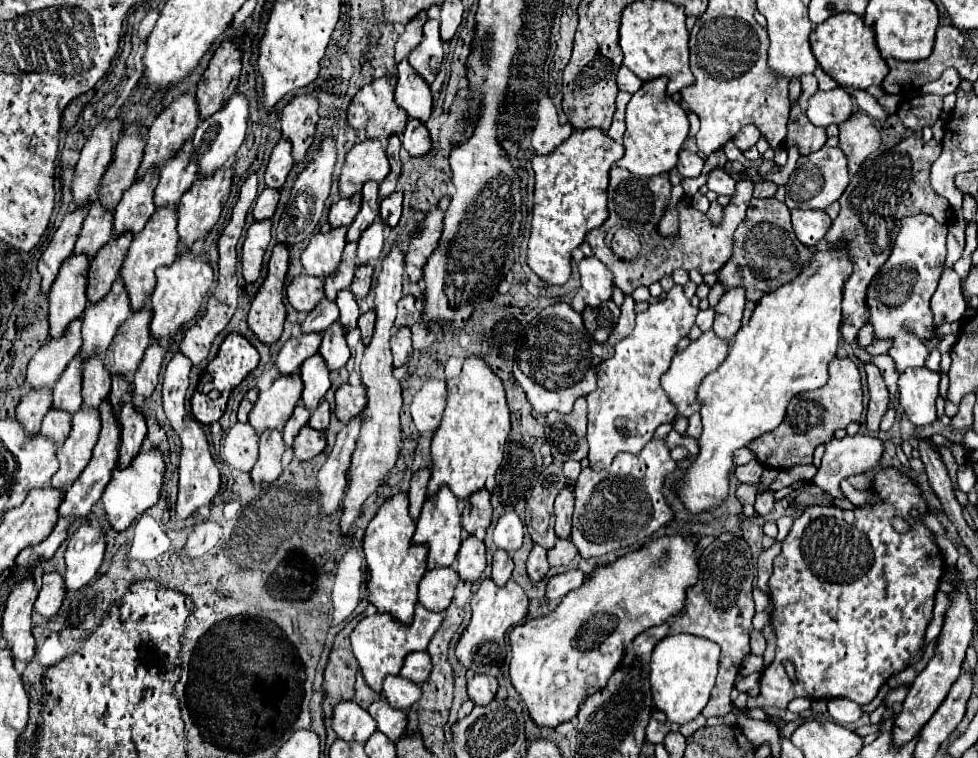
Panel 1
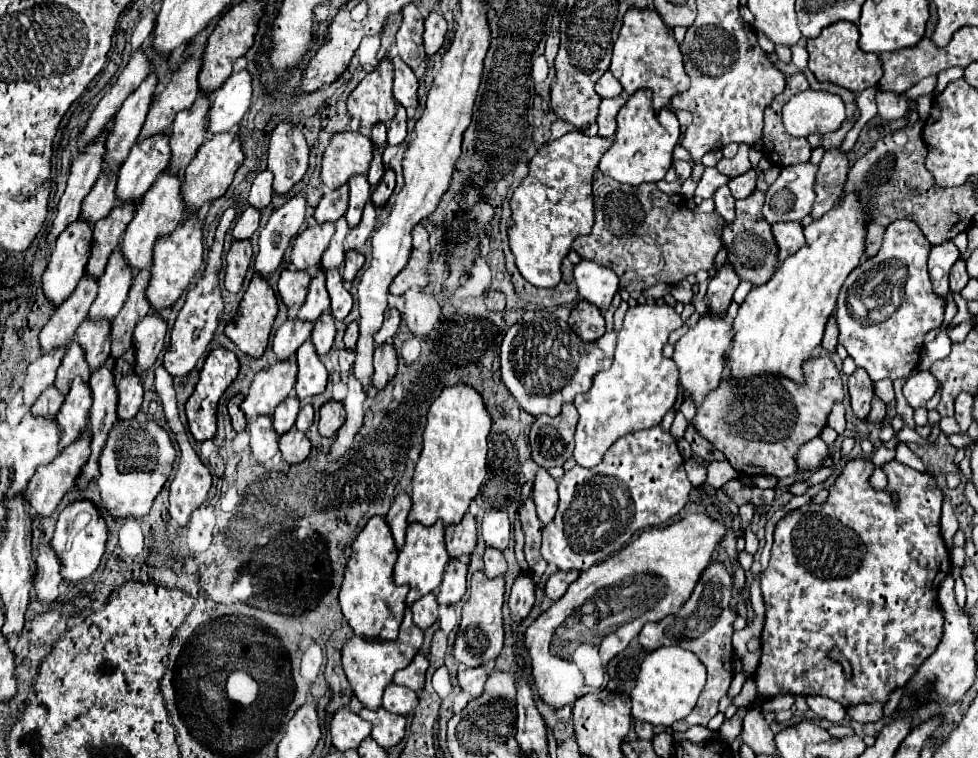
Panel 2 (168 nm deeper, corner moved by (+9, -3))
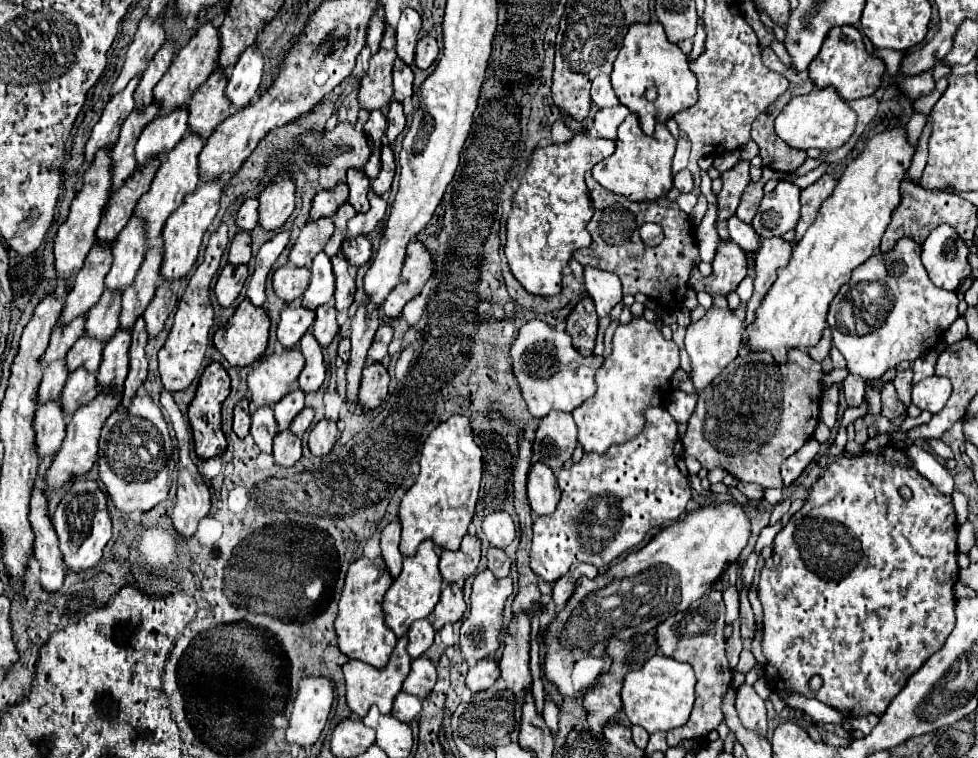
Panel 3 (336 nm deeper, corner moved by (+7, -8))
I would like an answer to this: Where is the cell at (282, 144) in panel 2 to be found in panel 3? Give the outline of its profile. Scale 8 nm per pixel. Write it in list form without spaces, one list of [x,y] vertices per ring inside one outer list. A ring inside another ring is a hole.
[[[282,171],[258,197],[258,223],[264,231],[278,231],[294,211],[294,183]]]

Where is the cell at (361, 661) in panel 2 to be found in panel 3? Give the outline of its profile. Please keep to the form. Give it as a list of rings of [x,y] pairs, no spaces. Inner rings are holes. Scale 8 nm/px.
[[[404,635],[402,639],[398,639],[398,643],[396,643],[396,647],[394,647],[394,651],[390,655],[390,661],[388,661],[388,665],[384,669],[376,669],[372,665],[362,663],[362,661],[348,661],[344,665],[346,701],[348,701],[348,707],[352,709],[352,713],[356,713],[358,717],[364,717],[372,705],[378,705],[380,713],[390,713],[394,697],[400,693],[402,683],[410,673],[412,659],[410,659],[410,655],[406,651],[406,645],[408,645],[408,637]]]

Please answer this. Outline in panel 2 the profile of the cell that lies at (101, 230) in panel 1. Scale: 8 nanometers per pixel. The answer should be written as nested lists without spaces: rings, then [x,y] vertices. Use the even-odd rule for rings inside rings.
[[[102,172],[100,178],[96,180],[94,188],[82,202],[80,220],[90,222],[90,226],[94,226],[94,222],[106,218],[106,214],[110,214],[110,210],[116,206],[114,192],[116,192],[116,174]]]

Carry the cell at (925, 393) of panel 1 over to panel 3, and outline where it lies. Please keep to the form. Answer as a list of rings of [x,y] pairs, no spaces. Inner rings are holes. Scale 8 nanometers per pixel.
[[[932,375],[932,377],[918,381],[912,387],[912,403],[930,413],[938,413],[944,409],[950,393],[952,393],[950,381],[946,377]]]

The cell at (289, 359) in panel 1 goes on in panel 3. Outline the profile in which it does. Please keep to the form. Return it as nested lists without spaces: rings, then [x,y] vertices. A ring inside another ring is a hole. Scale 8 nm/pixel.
[[[286,307],[280,313],[280,323],[278,323],[278,341],[282,347],[290,349],[296,347],[300,341],[300,335],[304,335],[310,325],[314,323],[314,311],[308,311],[306,307]]]

